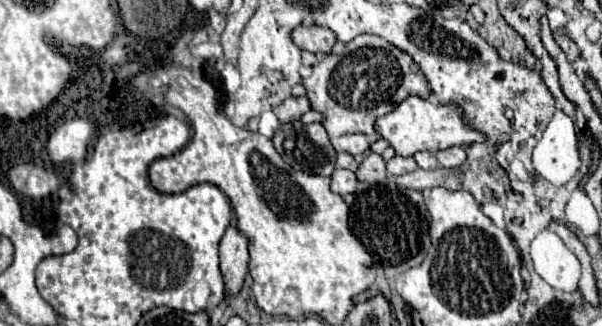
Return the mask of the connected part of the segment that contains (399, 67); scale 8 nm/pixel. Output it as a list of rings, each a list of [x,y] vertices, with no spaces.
[[[368,33],[346,43],[340,55],[326,55],[302,83],[312,101],[312,109],[324,113],[322,125],[328,129],[334,149],[352,155],[364,155],[370,145],[380,139],[380,133],[374,127],[376,119],[396,109],[404,97],[430,97],[428,81],[416,61],[386,39]]]

